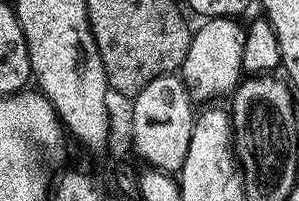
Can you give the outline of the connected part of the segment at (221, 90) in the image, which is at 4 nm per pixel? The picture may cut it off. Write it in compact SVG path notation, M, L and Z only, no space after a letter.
M235 17L207 18L200 22L201 26L192 30L189 51L184 63L178 69L184 87L197 103L216 100L219 94L227 95L236 89L242 81L242 48L244 47L245 27L239 26Z

